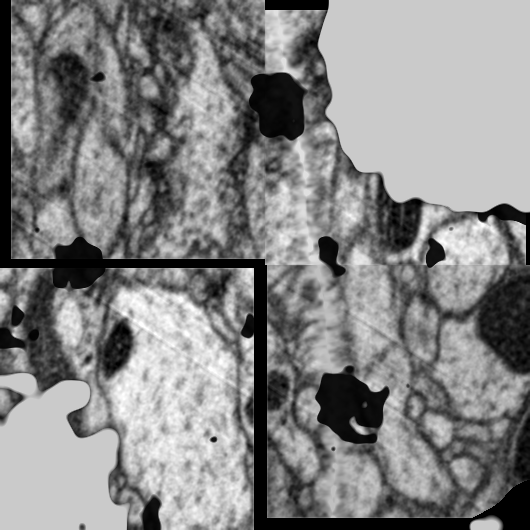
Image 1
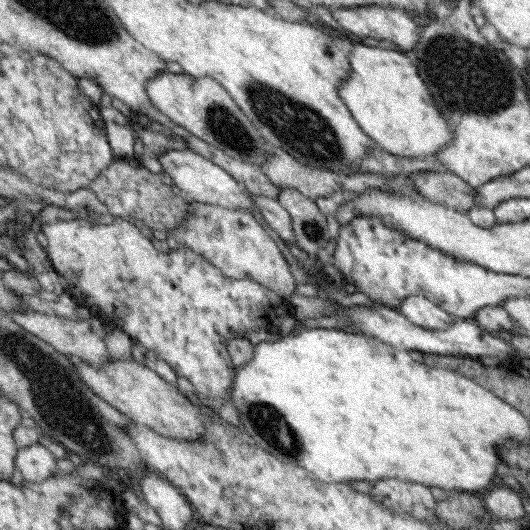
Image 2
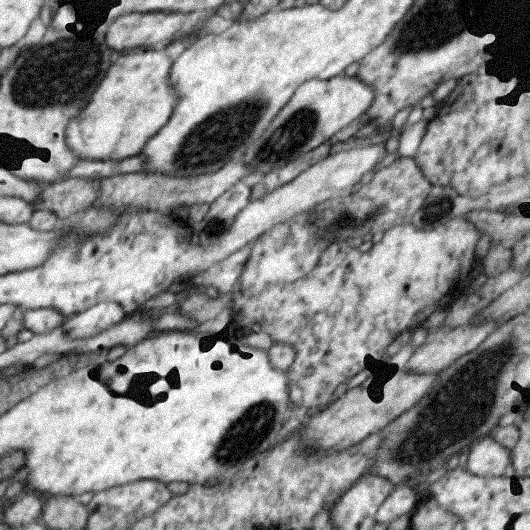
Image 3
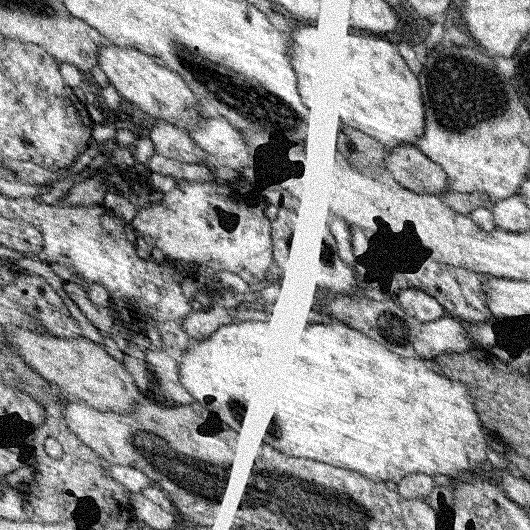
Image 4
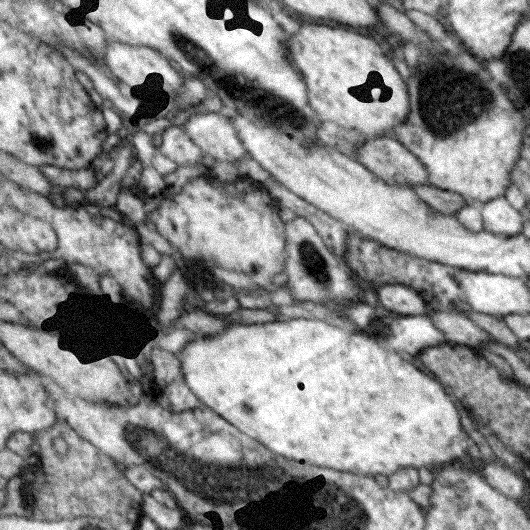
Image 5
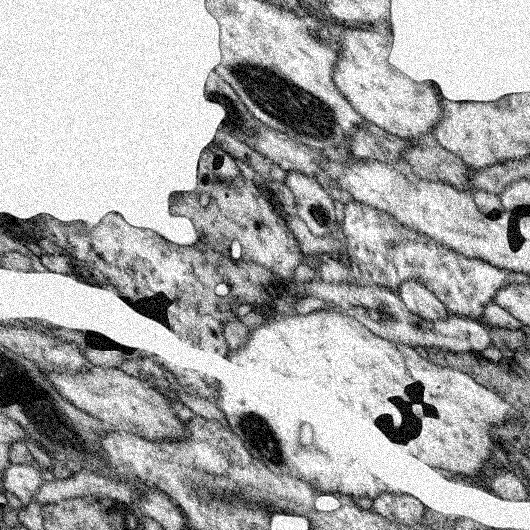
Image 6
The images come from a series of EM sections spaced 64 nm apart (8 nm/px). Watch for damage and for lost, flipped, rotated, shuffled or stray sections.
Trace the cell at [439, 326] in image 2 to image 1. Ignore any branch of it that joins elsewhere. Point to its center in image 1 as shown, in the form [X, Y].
[307, 410]

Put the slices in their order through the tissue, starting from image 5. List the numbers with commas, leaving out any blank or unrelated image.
5, 4, 1, 6, 2, 3

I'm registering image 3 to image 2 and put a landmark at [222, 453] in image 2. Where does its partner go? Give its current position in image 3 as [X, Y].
[307, 453]

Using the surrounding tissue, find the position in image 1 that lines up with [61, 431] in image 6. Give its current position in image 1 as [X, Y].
[48, 170]

